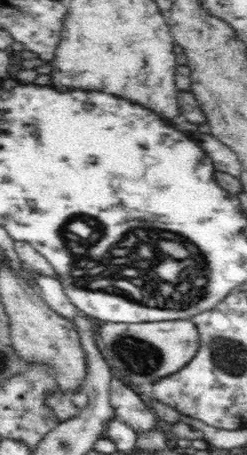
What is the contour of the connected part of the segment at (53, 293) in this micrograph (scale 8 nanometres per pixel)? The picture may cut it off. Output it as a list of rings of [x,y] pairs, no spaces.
[[[33,274],[35,278],[37,278],[37,286],[39,286],[39,294],[41,294],[41,298],[57,312],[57,314],[61,314],[63,318],[67,318],[67,320],[75,320],[77,316],[81,316],[79,314],[79,310],[77,310],[77,306],[67,298],[67,294],[65,294],[65,290],[63,290],[63,284],[53,276],[39,276],[39,274]]]

